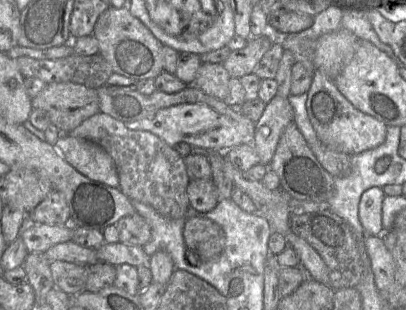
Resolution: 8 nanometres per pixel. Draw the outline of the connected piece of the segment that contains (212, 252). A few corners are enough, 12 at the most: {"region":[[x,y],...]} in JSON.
{"region":[[191,216],[183,229],[192,265],[217,258],[225,233],[208,218]]}

